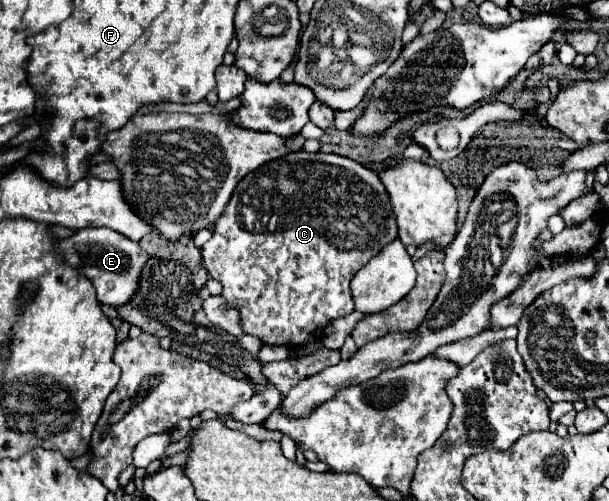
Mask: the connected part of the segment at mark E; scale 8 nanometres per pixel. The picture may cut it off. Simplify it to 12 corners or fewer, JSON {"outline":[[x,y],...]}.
{"outline":[[107,227],[81,229],[57,251],[123,307],[149,253]]}

